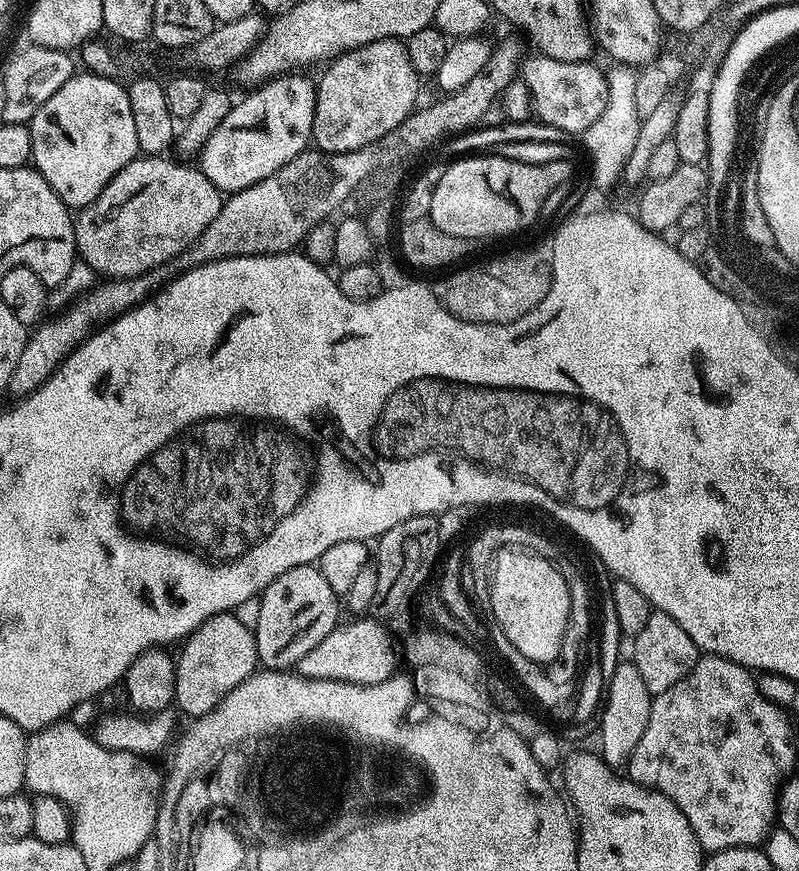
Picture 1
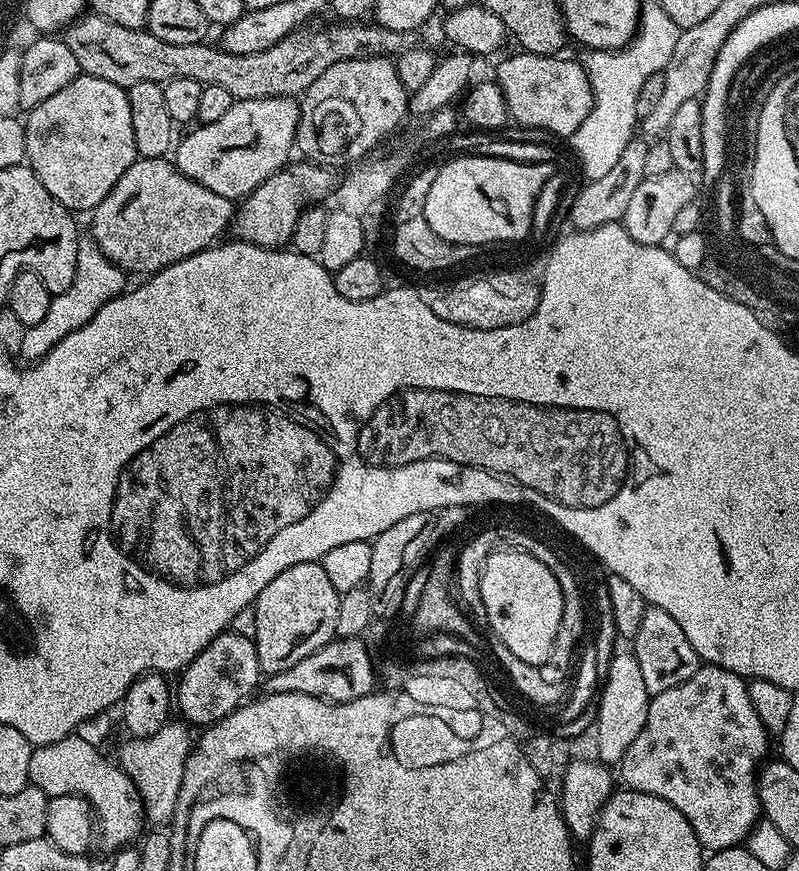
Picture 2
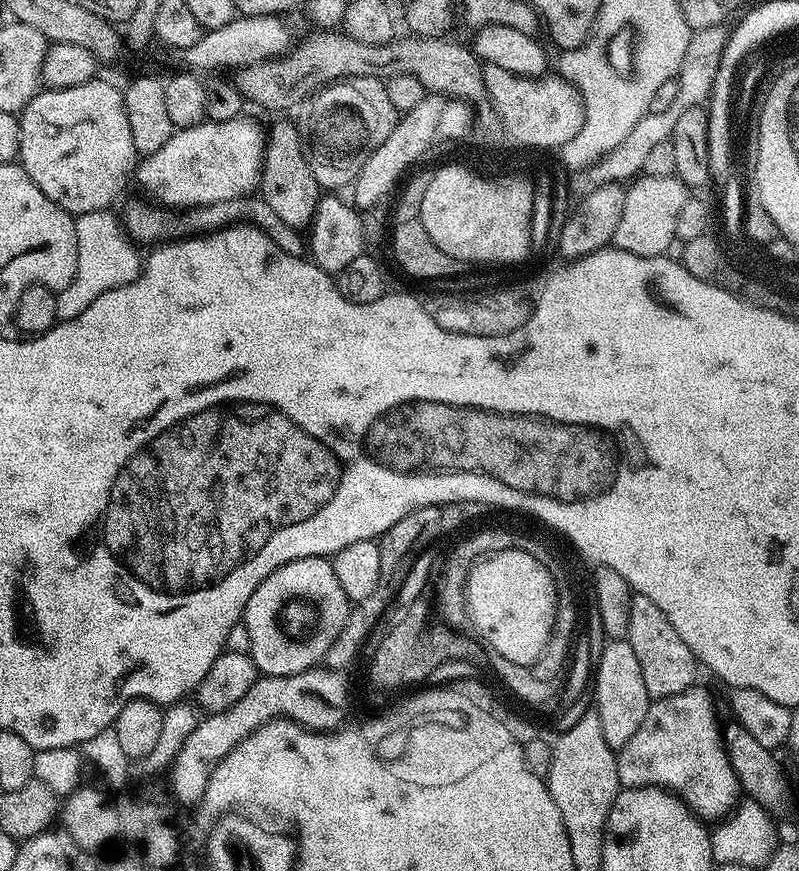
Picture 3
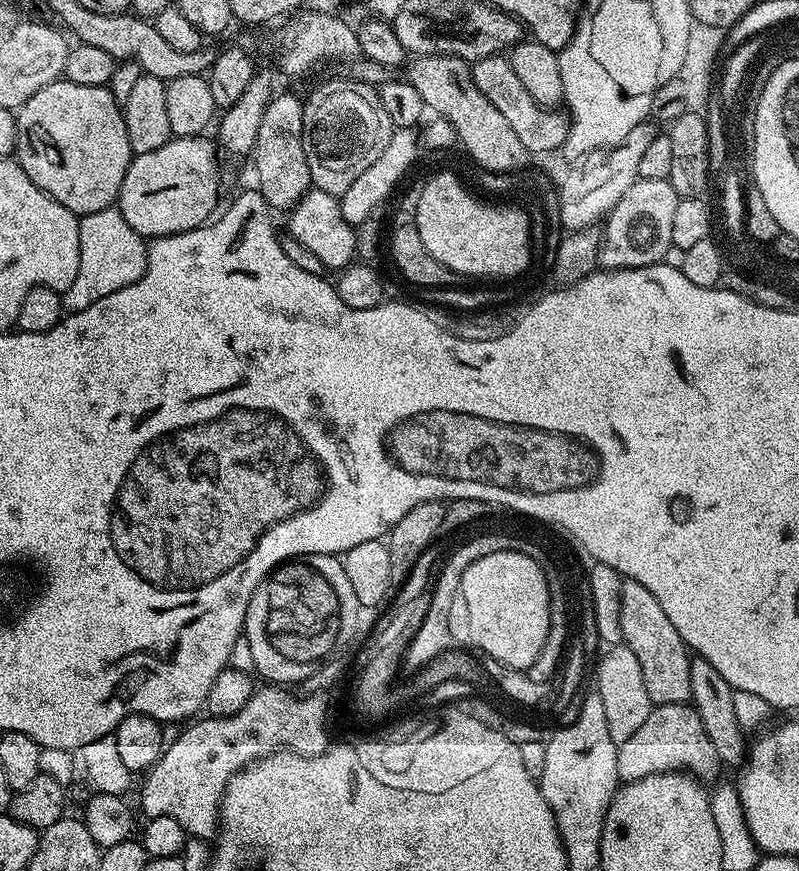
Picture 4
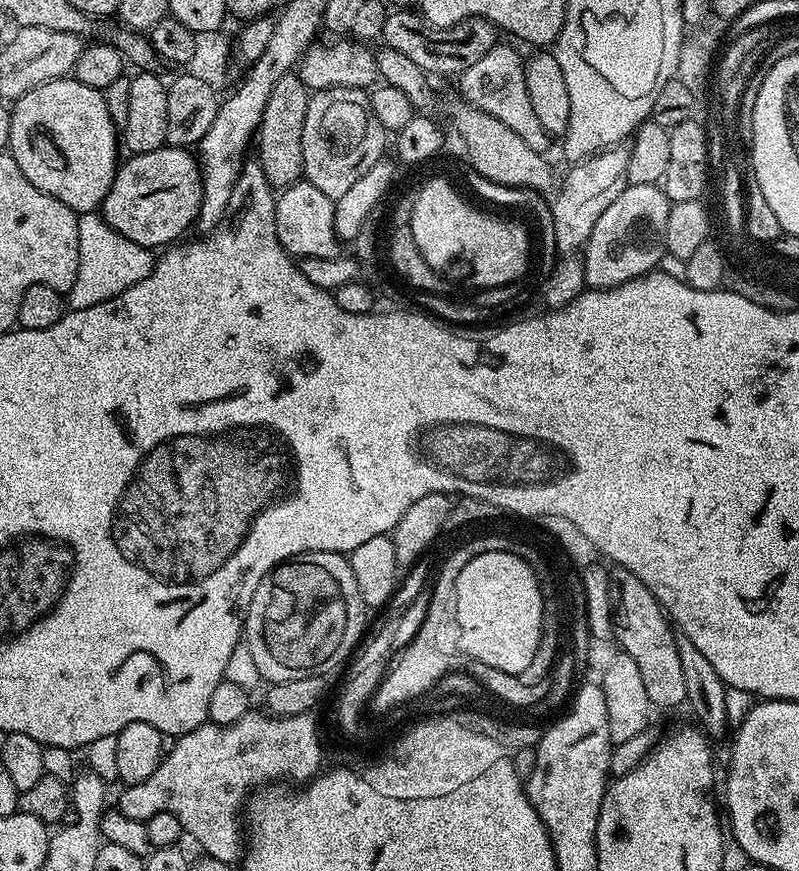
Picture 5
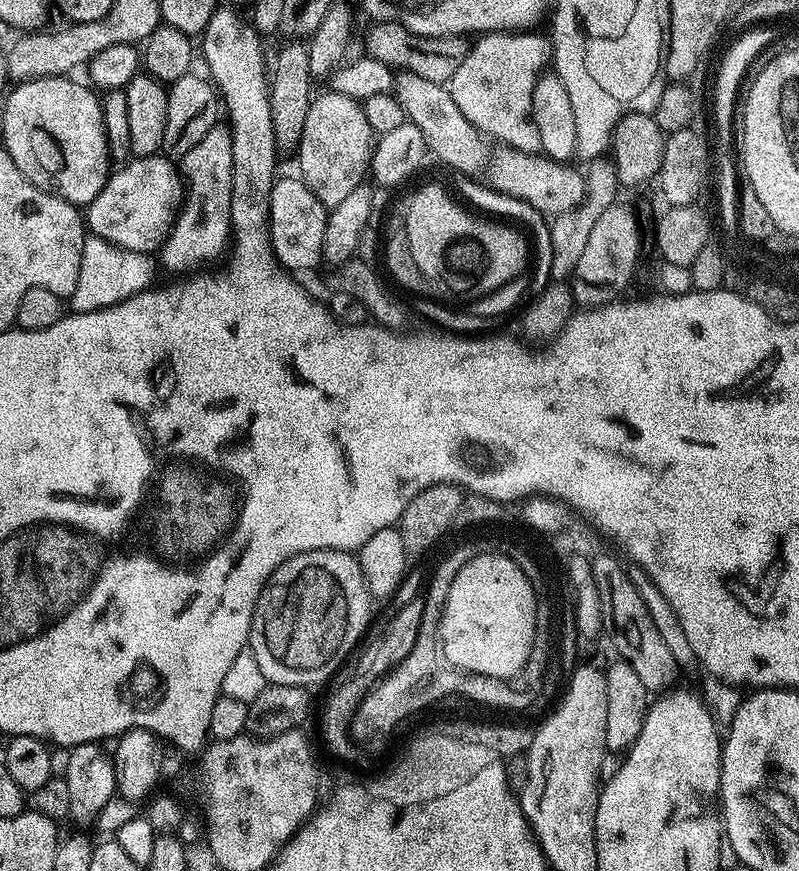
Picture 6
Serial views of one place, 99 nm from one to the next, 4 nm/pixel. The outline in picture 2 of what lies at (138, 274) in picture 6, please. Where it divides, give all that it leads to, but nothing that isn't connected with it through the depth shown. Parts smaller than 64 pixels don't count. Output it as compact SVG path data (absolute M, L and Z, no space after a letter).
M91 238L81 239L78 246L78 266L74 270L74 282L70 282L70 290L52 297L50 310L46 318L38 322L38 326L25 328L21 346L18 349L19 359L21 361L24 359L24 362L35 362L43 358L59 340L66 338L66 334L90 322L90 318L94 318L94 314L98 314L98 310L106 306L106 302L110 302L115 296L125 291L124 279L126 279L124 269L110 262L110 258L106 258L106 254L98 250L98 246Z

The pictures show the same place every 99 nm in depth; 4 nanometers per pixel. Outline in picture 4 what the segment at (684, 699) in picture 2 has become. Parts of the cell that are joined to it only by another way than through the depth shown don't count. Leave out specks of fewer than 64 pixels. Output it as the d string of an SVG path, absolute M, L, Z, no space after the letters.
M691 703L657 704L646 714L646 722L626 742L616 748L618 754L618 774L627 782L646 778L650 774L682 772L687 770L701 782L715 781L722 771L722 765L710 738L706 738L702 718Z

